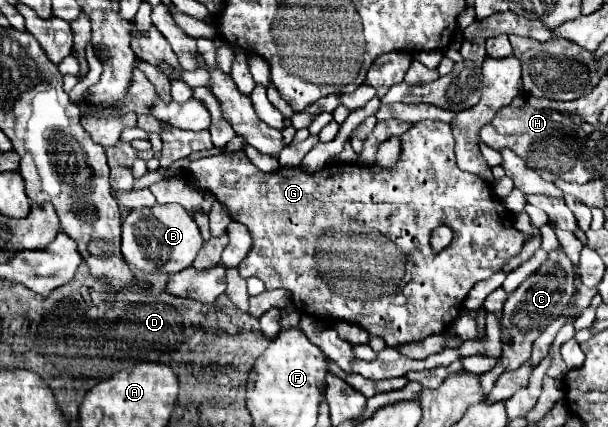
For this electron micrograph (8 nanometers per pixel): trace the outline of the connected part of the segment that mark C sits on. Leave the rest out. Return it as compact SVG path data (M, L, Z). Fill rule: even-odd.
M558 246L558 250L552 250L548 252L548 258L546 262L540 266L538 272L534 272L532 276L528 276L510 296L508 300L504 302L504 308L502 308L502 316L500 316L500 322L502 322L502 328L510 334L510 340L502 344L502 356L498 358L498 364L484 372L480 376L480 384L484 386L484 392L488 394L488 390L492 388L492 384L496 382L496 378L504 372L504 370L514 370L516 366L520 366L522 362L526 362L530 358L530 352L532 352L532 344L534 340L542 334L542 330L546 326L542 326L544 320L554 320L556 316L560 316L560 312L568 306L568 302L572 300L572 294L574 294L574 286L576 284L576 278L574 278L574 270L572 270L572 262L570 258L564 254L562 246Z

